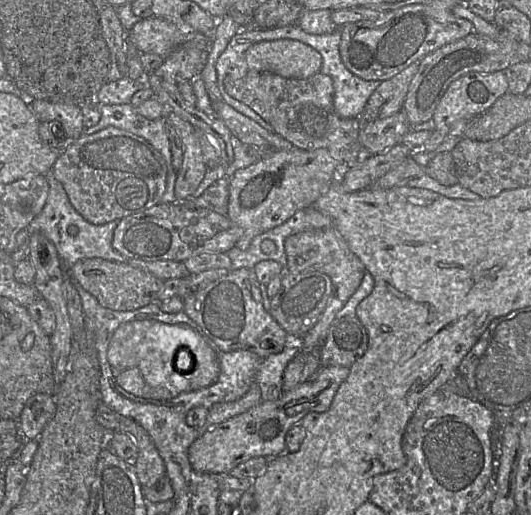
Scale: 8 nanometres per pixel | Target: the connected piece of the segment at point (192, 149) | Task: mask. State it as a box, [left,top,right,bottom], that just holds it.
[165,111,208,202]

